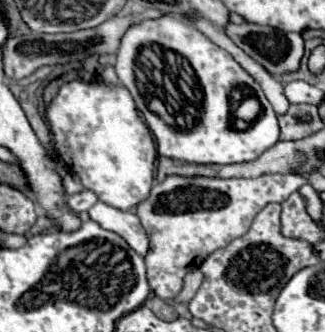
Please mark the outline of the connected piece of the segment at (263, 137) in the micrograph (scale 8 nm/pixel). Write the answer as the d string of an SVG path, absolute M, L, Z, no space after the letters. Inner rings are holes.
M161 17L161 19L149 19L143 21L139 25L133 25L125 37L121 39L121 47L117 53L117 63L115 63L115 71L117 77L121 81L123 87L129 89L129 93L133 95L139 111L145 117L145 123L149 127L149 131L155 137L155 145L157 145L157 153L163 157L171 157L171 159L179 159L179 161L187 161L187 163L241 163L241 161L253 161L257 159L265 149L273 147L279 139L279 125L277 125L277 115L273 113L269 101L265 99L261 87L251 79L251 75L247 71L241 69L241 65L221 47L217 47L215 43L211 43L195 25L189 25L177 17ZM151 45L159 45L159 47L167 47L179 55L183 55L201 85L203 91L203 113L201 119L197 119L197 123L191 129L177 129L177 127L169 127L159 115L153 115L153 111L149 111L145 99L141 97L137 83L135 83L135 65L137 65L137 57L141 47L151 47ZM243 97L255 97L261 103L261 111L259 117L249 123L247 129L233 129L231 123L231 103Z

